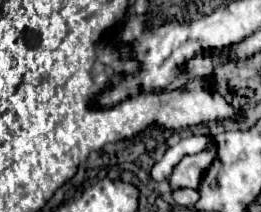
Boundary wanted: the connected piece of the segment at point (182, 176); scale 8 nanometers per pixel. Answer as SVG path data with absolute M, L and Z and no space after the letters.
M214 146L206 148L204 152L184 157L174 168L168 180L172 188L198 188L202 180L202 172L210 168L214 160Z

